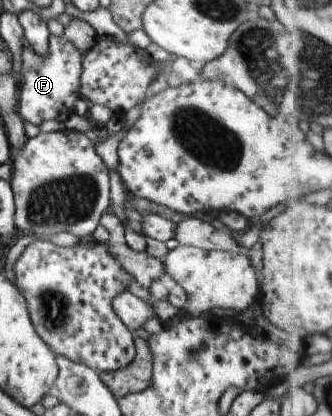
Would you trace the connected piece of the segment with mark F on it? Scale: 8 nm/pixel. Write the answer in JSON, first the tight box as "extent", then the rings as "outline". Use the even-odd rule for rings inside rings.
{"extent":[18,33,82,125],"outline":[[[62,33],[49,35],[47,52],[38,55],[30,44],[24,44],[20,38],[20,74],[22,87],[18,95],[18,113],[23,121],[40,125],[44,120],[66,119],[73,113],[73,103],[80,97],[78,91],[79,77],[82,73],[82,52]]]}

